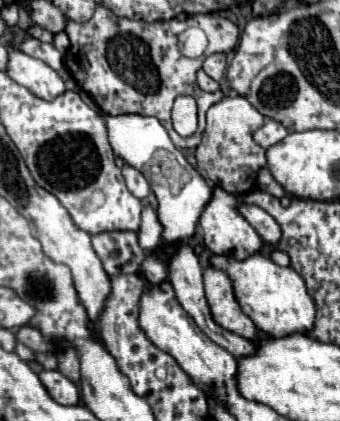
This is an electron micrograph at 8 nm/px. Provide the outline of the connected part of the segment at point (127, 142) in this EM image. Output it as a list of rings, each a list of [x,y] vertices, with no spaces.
[[[138,113],[102,117],[108,127],[108,139],[114,155],[120,157],[126,165],[142,171],[158,199],[158,221],[162,225],[160,245],[146,255],[142,263],[142,273],[150,283],[164,283],[168,281],[168,265],[178,251],[178,243],[194,237],[196,225],[212,199],[214,187],[208,185],[208,181],[186,161],[182,151],[172,143],[168,131],[160,125],[156,117],[146,117]]]

